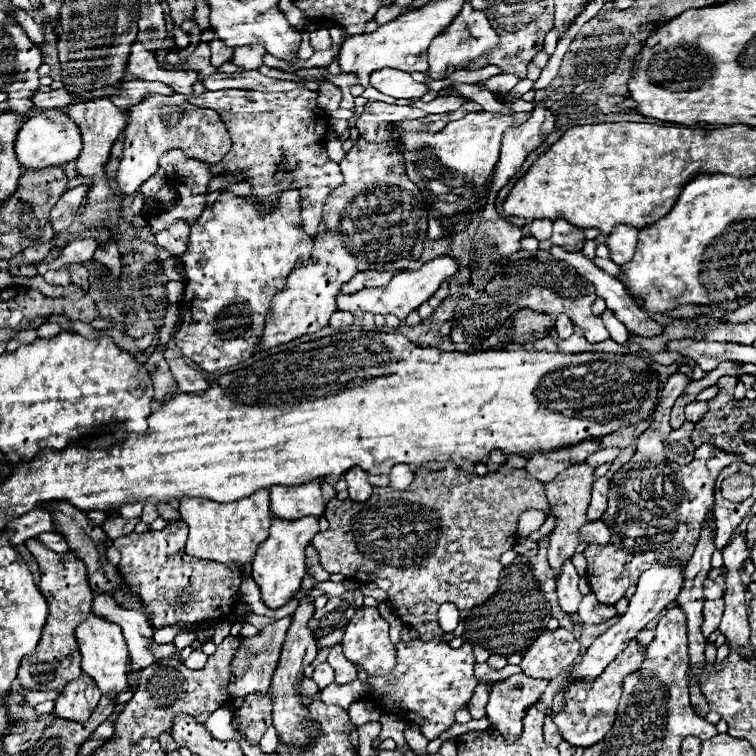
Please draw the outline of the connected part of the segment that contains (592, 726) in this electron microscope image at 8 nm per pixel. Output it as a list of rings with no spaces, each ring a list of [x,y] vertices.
[[[632,640],[628,644],[628,648],[616,656],[616,660],[612,660],[606,670],[592,682],[578,682],[578,684],[570,684],[568,692],[566,692],[566,708],[554,716],[554,724],[558,726],[558,730],[562,732],[564,740],[570,742],[572,746],[592,746],[596,744],[596,740],[602,740],[604,734],[612,728],[614,718],[616,718],[616,704],[620,700],[620,692],[622,692],[622,680],[636,672],[640,668],[644,660],[644,650],[636,644],[636,640]]]

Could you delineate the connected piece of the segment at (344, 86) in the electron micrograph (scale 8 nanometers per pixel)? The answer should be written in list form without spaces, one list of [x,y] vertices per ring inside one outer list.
[[[326,74],[326,78],[334,84],[334,86],[338,86],[340,90],[342,90],[342,94],[346,94],[348,90],[350,90],[350,86],[352,84],[358,84],[356,80],[356,76],[354,74],[338,74],[338,76],[332,76],[332,74]]]

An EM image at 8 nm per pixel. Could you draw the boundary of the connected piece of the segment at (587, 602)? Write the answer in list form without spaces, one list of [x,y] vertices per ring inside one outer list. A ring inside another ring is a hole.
[[[592,592],[584,596],[580,610],[578,610],[578,620],[582,624],[600,624],[600,622],[606,622],[614,616],[616,616],[616,608],[600,604]]]

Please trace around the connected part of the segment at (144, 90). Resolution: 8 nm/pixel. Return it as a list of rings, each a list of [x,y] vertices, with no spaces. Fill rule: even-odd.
[[[128,80],[122,82],[120,88],[112,88],[112,102],[116,102],[116,106],[124,106],[124,108],[132,108],[134,104],[138,104],[148,92],[158,92],[158,94],[172,94],[172,88],[162,84],[162,82],[146,82],[146,80]]]

